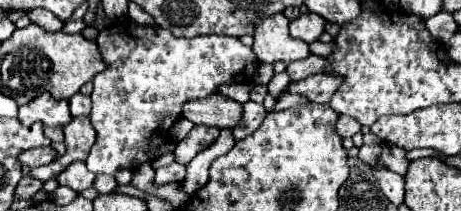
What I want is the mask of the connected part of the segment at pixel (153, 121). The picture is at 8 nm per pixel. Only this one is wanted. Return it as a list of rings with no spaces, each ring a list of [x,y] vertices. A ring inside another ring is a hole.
[[[124,19],[104,27],[96,39],[102,59],[108,63],[108,69],[94,77],[92,91],[92,113],[90,121],[98,131],[96,143],[86,159],[86,167],[96,175],[116,175],[120,169],[134,171],[144,163],[152,163],[160,155],[160,147],[170,143],[170,129],[182,119],[184,103],[192,99],[202,99],[212,93],[218,93],[220,85],[230,81],[238,83],[242,71],[248,73],[248,67],[258,67],[258,57],[252,47],[246,47],[236,37],[222,35],[200,35],[192,39],[176,39],[168,29],[158,25],[140,25],[132,19]]]

